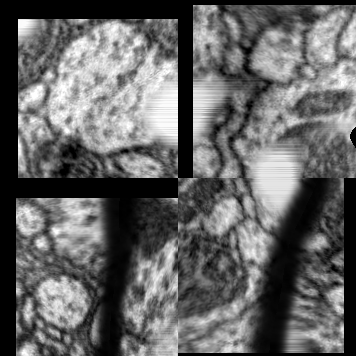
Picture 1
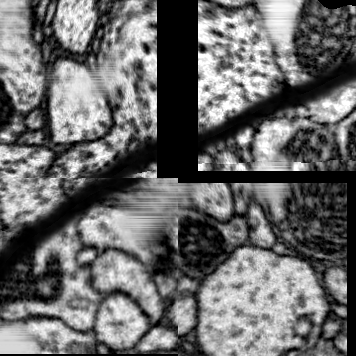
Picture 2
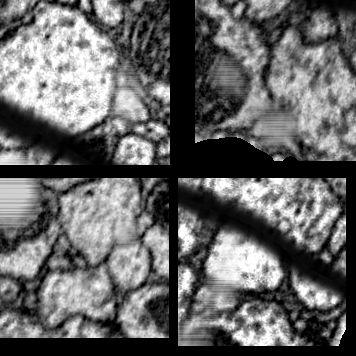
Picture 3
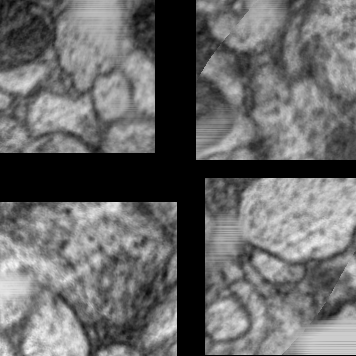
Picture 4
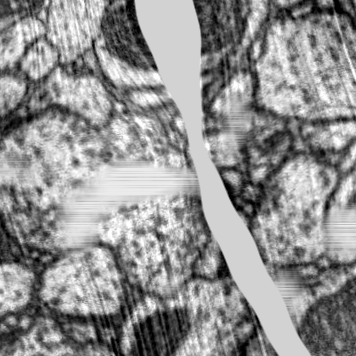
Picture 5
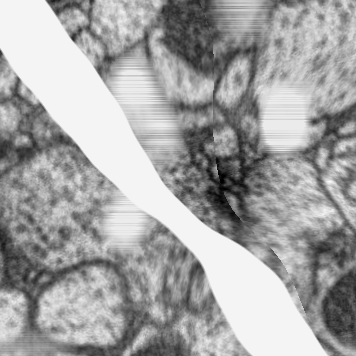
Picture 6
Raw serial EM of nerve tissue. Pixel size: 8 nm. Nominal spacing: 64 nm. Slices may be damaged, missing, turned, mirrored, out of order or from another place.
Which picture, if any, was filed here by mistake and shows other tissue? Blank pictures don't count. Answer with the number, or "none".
none

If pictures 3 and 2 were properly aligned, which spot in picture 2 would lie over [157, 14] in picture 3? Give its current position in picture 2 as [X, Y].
[341, 242]

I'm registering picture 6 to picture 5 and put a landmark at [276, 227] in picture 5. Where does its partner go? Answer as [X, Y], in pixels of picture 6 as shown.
[277, 203]

